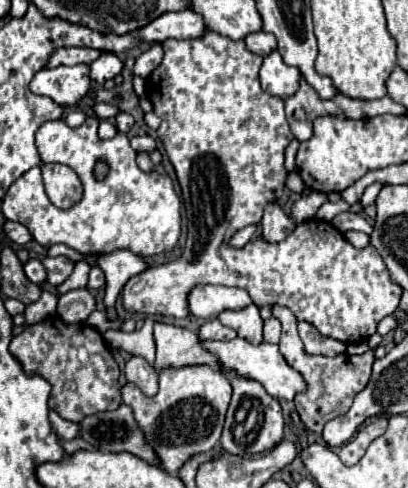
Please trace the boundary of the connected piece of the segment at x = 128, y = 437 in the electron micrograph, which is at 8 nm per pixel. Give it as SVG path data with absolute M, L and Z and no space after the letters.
M121 404L117 410L97 412L93 416L83 418L83 422L79 422L79 436L101 452L129 452L129 454L133 454L133 456L149 462L149 464L157 464L155 452L145 444L143 434L133 420L133 410L125 404Z

